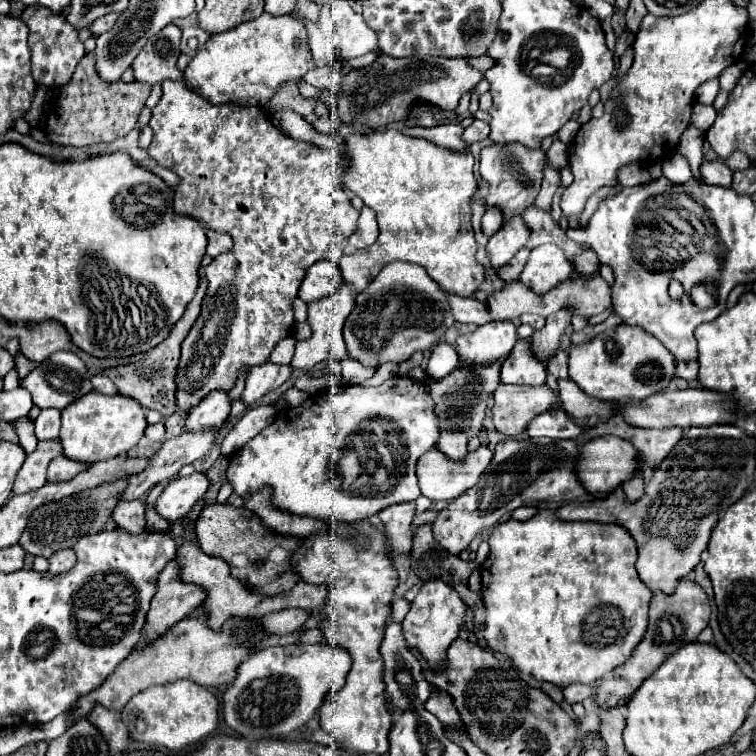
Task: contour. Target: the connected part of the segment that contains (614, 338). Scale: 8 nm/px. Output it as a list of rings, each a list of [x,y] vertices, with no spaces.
[[[617,325],[613,331],[599,333],[593,341],[573,345],[569,351],[569,377],[589,397],[601,401],[623,401],[623,399],[645,399],[653,393],[661,393],[669,387],[675,377],[675,357],[641,327]]]

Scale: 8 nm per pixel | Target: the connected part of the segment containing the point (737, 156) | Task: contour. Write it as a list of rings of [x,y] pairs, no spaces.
[[[741,151],[731,153],[731,155],[725,159],[725,163],[727,163],[733,171],[737,171],[737,169],[745,169],[745,167],[749,167],[749,165],[751,165],[749,157],[747,157],[745,153],[741,153]]]

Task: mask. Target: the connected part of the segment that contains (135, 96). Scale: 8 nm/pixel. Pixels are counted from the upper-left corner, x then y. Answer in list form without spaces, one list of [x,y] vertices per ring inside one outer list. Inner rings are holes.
[[[87,53],[79,61],[71,81],[63,85],[55,97],[55,109],[51,109],[45,123],[47,137],[53,143],[73,145],[73,147],[107,143],[125,137],[135,127],[137,117],[145,107],[145,99],[149,97],[149,93],[151,87],[139,81],[131,81],[131,83],[123,83],[121,79],[113,83],[101,81],[95,69],[93,53]]]

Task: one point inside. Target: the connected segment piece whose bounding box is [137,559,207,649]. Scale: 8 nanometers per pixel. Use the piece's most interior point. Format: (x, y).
(174, 600)

